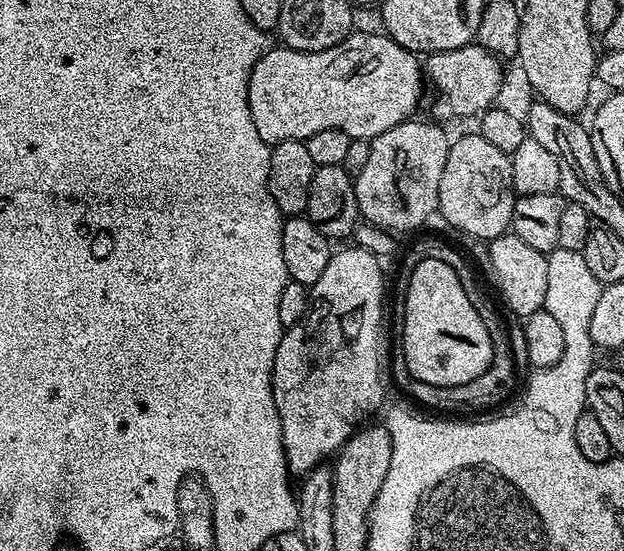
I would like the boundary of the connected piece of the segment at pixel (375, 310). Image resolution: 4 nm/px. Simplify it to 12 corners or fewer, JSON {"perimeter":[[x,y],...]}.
{"perimeter":[[334,251],[273,367],[304,477],[385,400],[382,261]]}

